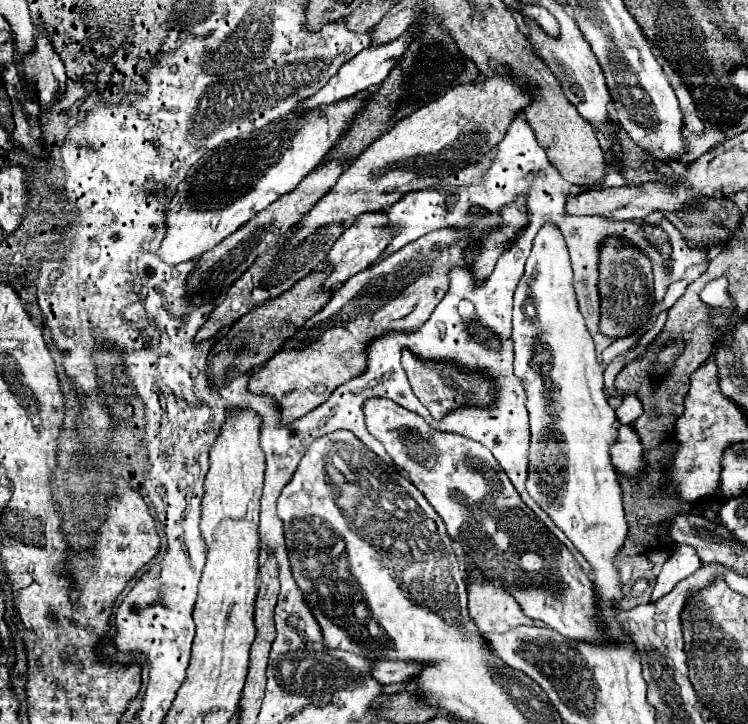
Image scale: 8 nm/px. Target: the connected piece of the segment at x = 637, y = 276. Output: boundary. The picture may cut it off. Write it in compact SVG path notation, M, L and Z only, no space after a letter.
M608 236L598 248L598 290L600 290L600 332L608 338L624 338L638 332L654 308L652 260L620 236Z

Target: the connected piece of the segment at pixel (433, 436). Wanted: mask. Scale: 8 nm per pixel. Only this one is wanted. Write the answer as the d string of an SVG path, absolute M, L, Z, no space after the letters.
M370 398L362 406L368 432L380 440L394 464L426 496L478 570L520 604L526 616L544 622L572 640L600 644L606 630L598 620L596 588L568 548L522 502L520 494L482 444L430 428L422 416L388 398Z

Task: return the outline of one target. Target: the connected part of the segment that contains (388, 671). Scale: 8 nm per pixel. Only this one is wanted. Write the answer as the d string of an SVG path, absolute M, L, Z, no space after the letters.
M376 660L370 666L370 676L380 684L396 684L412 676L412 664L400 664L396 660Z

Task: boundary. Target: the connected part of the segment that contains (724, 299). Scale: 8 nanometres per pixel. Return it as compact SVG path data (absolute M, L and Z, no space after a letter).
M718 278L718 280L712 280L710 284L704 286L704 290L700 292L700 298L714 306L714 308L720 308L720 310L730 310L732 304L728 300L728 292L726 292L726 278Z

